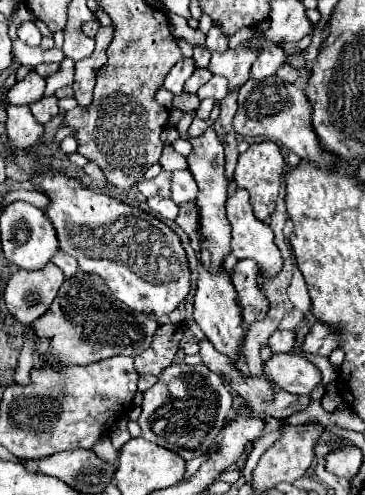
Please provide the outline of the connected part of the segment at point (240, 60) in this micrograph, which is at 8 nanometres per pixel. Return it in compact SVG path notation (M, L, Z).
M242 43L236 51L228 49L226 53L212 53L208 69L214 75L226 77L230 91L240 89L250 77L250 61L254 61L254 53L258 53L258 49L260 45L246 49Z

